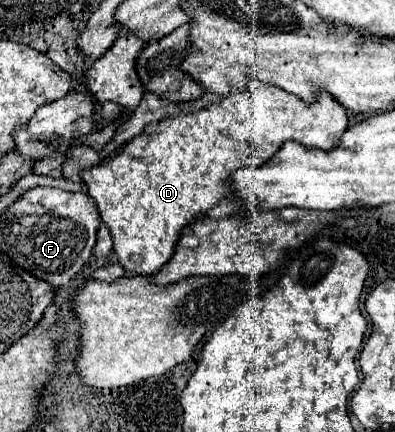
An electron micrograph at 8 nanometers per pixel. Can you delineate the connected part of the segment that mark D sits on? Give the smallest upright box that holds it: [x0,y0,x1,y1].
[81,79,347,275]

